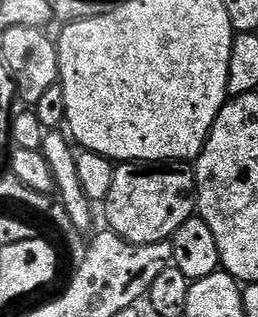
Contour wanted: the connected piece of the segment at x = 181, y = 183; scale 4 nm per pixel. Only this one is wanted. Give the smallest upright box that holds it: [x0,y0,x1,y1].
[103,163,197,245]

